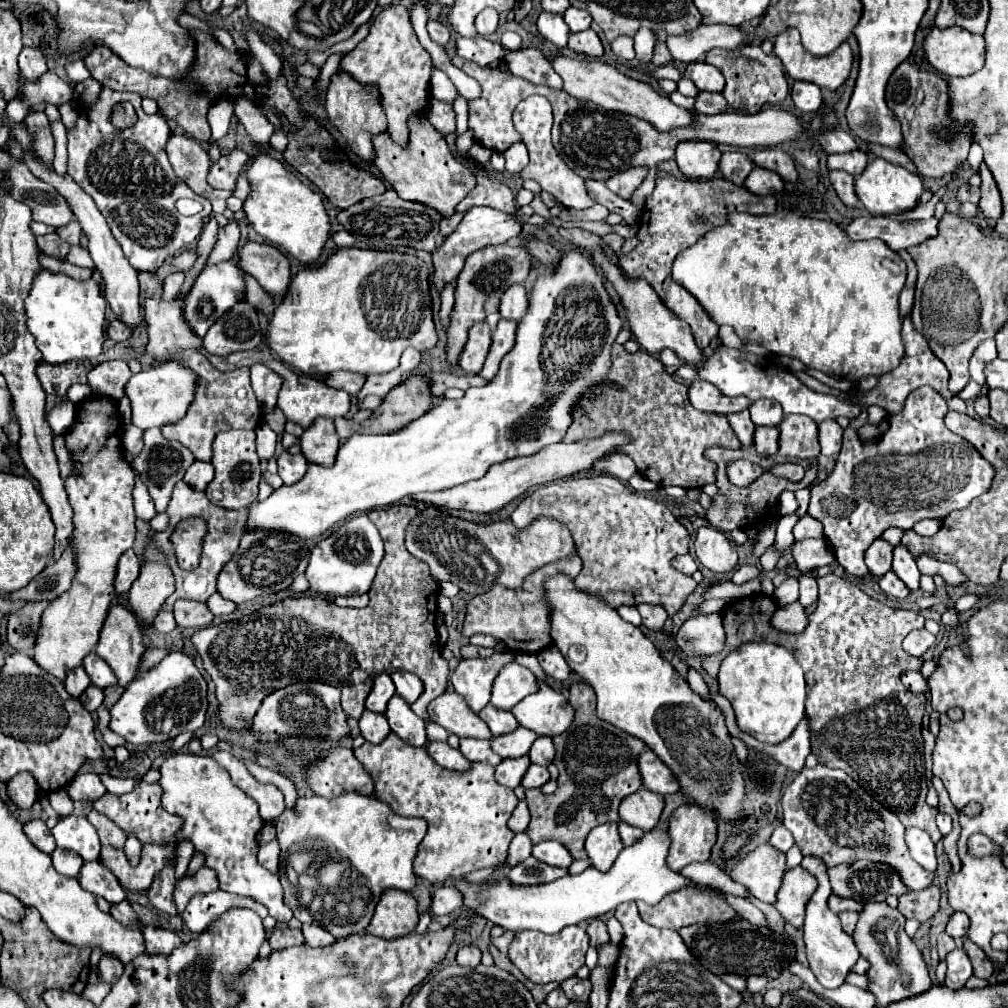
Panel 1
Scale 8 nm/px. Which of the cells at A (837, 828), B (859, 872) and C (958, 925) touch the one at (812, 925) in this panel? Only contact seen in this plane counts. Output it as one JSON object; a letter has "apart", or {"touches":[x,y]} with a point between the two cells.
{"A":{"touches":[818,857]},"B":{"touches":[829,879]},"C":"apart"}

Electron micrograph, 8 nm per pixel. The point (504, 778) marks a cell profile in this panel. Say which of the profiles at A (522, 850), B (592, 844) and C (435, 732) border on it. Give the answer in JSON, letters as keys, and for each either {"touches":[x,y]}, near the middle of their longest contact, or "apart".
{"A":"apart","B":"apart","C":"apart"}

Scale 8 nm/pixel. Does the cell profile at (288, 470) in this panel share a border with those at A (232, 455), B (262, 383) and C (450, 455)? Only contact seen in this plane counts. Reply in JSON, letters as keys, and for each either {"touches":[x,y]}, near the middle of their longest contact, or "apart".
{"A":"apart","B":"apart","C":{"touches":[300,478]}}

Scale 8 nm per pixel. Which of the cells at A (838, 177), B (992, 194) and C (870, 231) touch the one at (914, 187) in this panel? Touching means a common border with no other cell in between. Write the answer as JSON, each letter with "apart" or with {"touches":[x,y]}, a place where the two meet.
{"A":{"touches":[856,193]},"B":"apart","C":{"touches":[879,215]}}

